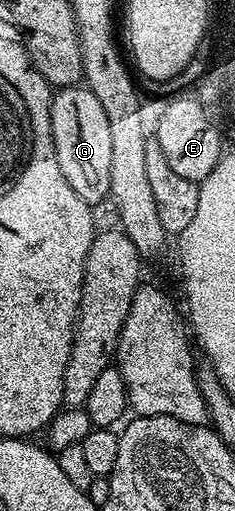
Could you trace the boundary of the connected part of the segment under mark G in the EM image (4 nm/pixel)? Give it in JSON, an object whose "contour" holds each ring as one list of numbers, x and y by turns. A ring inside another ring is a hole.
{"contour":[[72,87,58,90,51,99,51,130,53,143,57,151,57,163,69,179,69,187,81,195,86,205,98,206,98,201,106,202,109,197,109,169,110,160,113,159,112,136,109,135,109,119,105,119,105,111,101,103,97,103,97,95,93,95,86,87]]}

